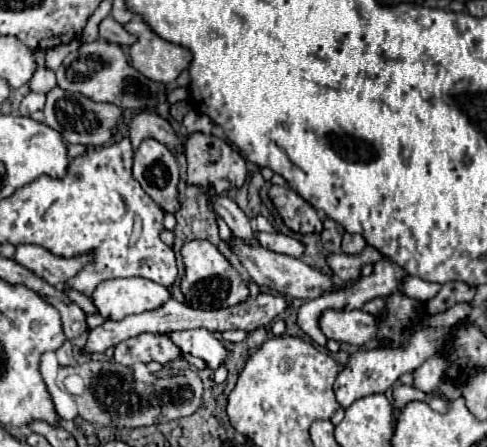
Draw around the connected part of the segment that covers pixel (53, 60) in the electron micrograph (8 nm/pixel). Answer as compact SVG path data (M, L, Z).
M73 40L73 42L69 42L69 44L61 44L61 46L57 46L57 48L47 50L45 64L47 64L49 68L57 68L57 66L63 62L63 58L65 58L69 52L73 52L77 46L79 46L79 42Z

